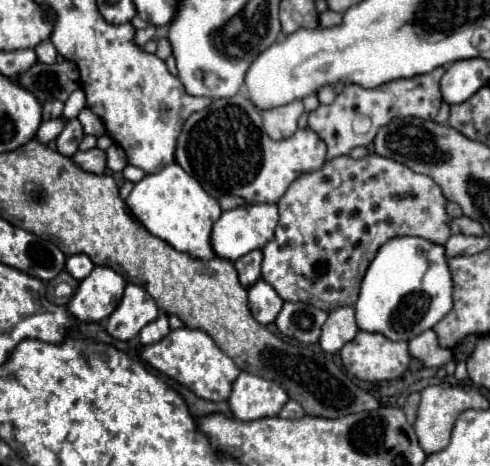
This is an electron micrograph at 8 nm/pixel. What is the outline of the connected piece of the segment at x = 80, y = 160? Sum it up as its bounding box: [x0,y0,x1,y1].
[71,149,107,173]

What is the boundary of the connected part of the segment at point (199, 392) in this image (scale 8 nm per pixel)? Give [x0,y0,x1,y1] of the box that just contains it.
[139,327,239,401]

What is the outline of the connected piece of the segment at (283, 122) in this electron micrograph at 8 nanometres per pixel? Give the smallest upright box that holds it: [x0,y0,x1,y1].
[263,101,303,141]

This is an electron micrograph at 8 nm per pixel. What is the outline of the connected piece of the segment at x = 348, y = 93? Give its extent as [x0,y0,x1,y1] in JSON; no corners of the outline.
[309,67,445,161]

